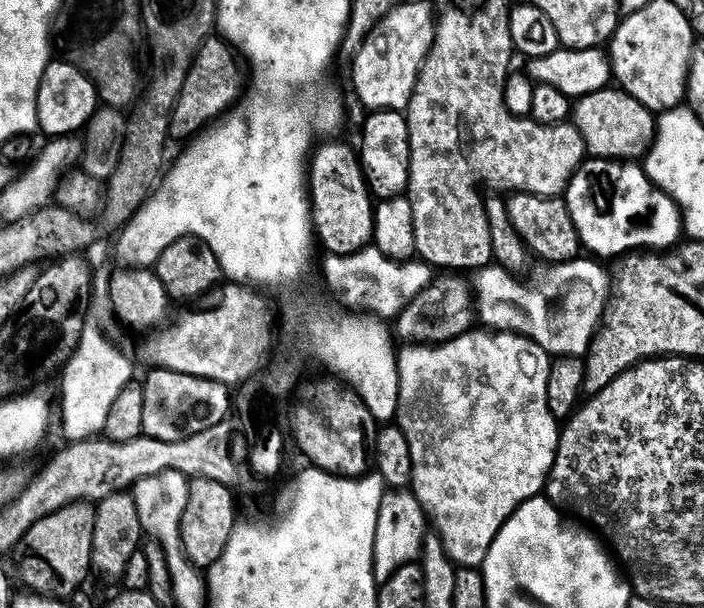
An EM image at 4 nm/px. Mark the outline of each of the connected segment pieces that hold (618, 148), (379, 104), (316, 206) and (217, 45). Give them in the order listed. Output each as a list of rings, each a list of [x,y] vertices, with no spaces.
[[[606,87],[594,94],[581,96],[573,105],[572,123],[582,134],[587,151],[599,159],[636,160],[643,157],[648,150],[647,144],[654,132],[654,116],[648,108],[642,106],[628,92],[620,88]]]
[[[401,2],[392,12],[387,12],[365,37],[351,64],[356,96],[368,110],[407,113],[417,74],[431,48],[433,22],[433,15],[428,14],[426,5]]]
[[[328,142],[325,148],[317,147],[315,149],[314,155],[310,160],[310,199],[312,201],[312,220],[314,223],[315,233],[318,235],[319,241],[320,238],[324,242],[324,248],[327,251],[326,253],[333,256],[353,256],[358,254],[364,248],[369,247],[373,243],[372,235],[374,234],[374,218],[376,217],[376,210],[374,207],[374,197],[372,191],[368,188],[368,180],[364,176],[364,165],[360,163],[360,157],[358,155],[357,149],[352,148],[348,144],[332,144],[336,142]]]
[[[209,38],[202,42],[172,111],[168,134],[173,141],[191,141],[233,107],[241,95],[240,68],[236,65],[236,60],[238,61],[237,53],[223,39]]]

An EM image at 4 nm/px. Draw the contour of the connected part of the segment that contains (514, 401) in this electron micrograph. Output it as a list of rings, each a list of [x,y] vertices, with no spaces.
[[[469,330],[439,346],[404,346],[398,352],[400,401],[396,420],[410,442],[410,491],[430,517],[448,559],[464,568],[480,568],[506,521],[527,500],[545,491],[562,431],[546,402],[553,357],[515,330],[476,331]]]

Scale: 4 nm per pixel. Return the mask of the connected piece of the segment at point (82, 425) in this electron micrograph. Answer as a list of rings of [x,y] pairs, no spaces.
[[[85,323],[82,342],[62,374],[64,380],[65,441],[91,440],[99,437],[118,394],[133,383],[132,360],[108,341],[98,325]]]

